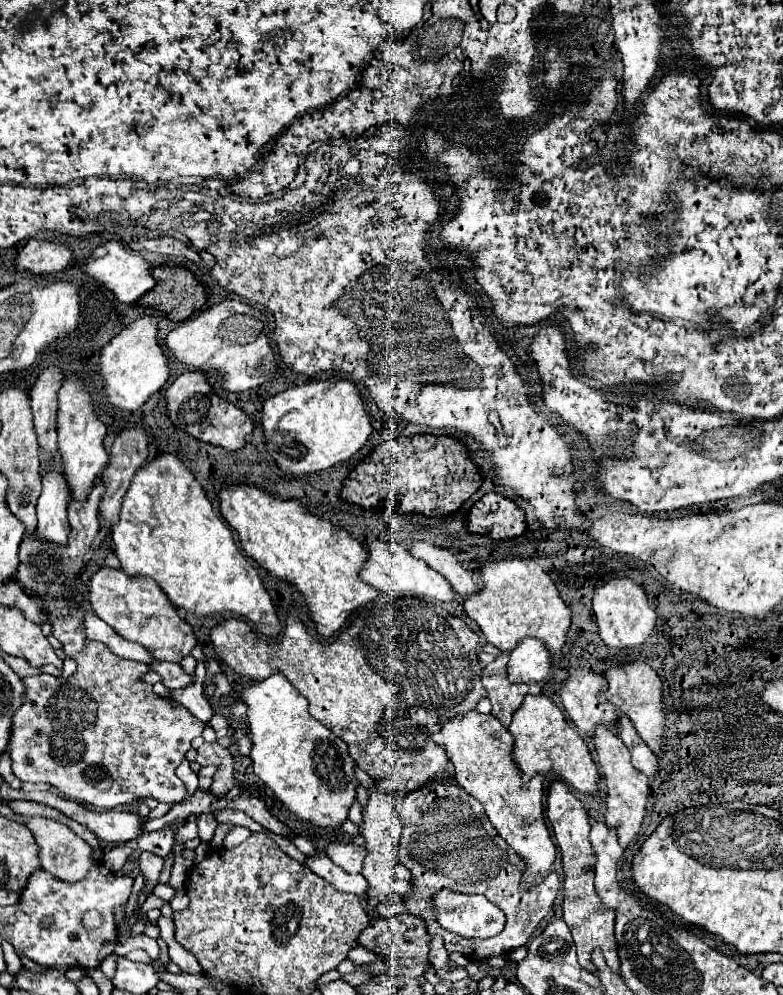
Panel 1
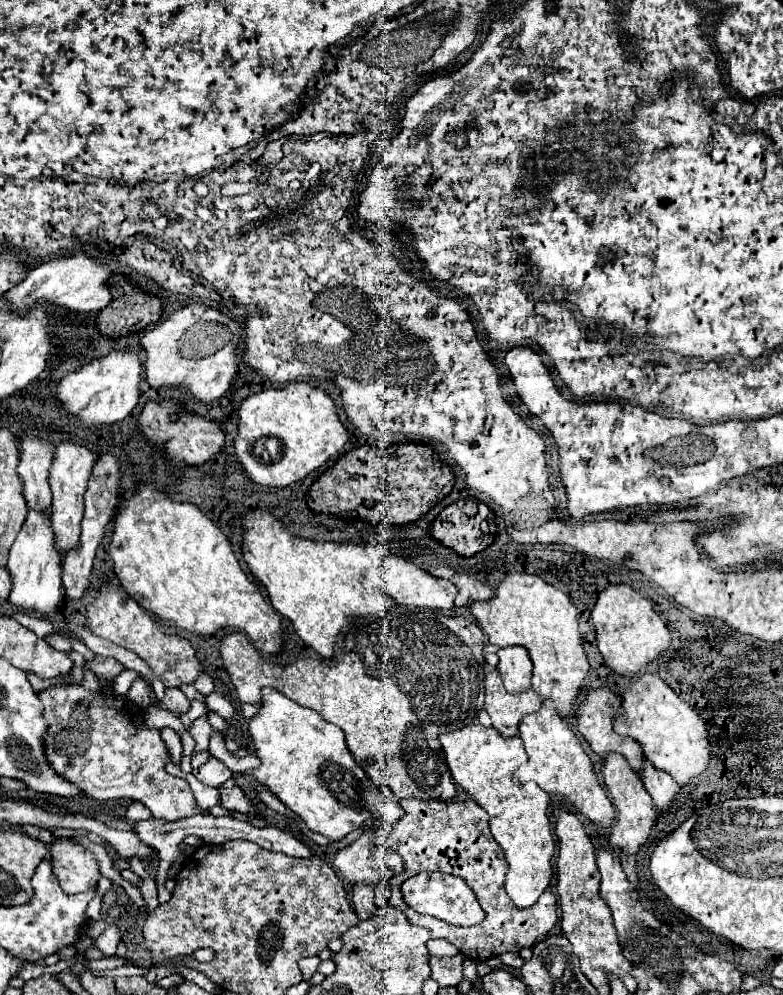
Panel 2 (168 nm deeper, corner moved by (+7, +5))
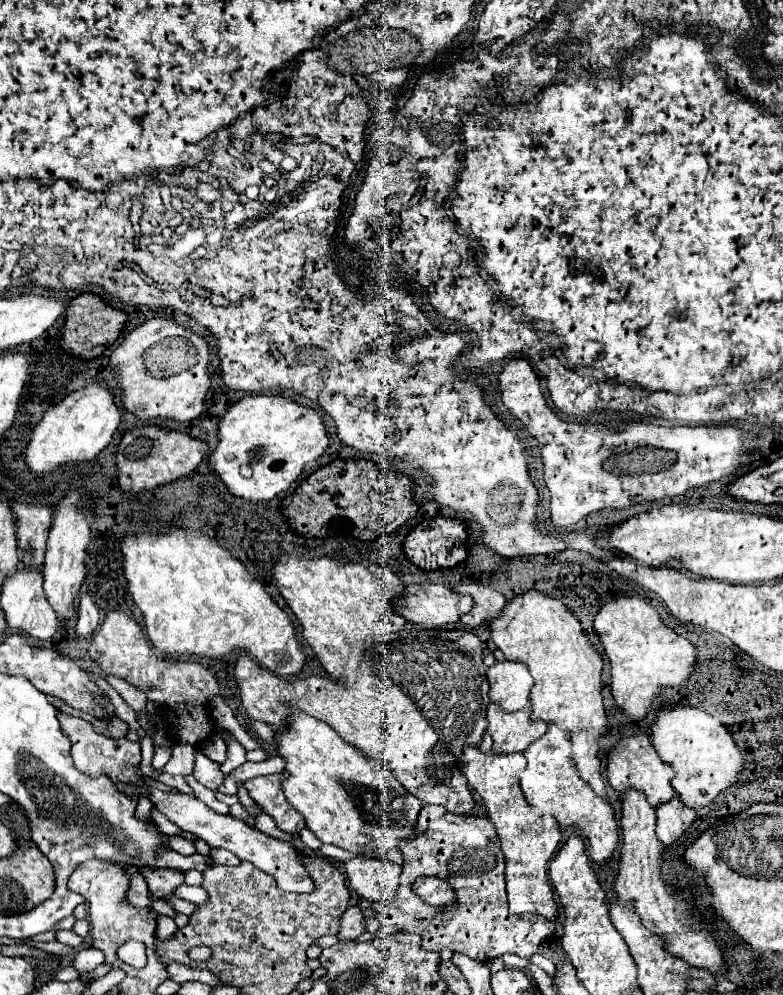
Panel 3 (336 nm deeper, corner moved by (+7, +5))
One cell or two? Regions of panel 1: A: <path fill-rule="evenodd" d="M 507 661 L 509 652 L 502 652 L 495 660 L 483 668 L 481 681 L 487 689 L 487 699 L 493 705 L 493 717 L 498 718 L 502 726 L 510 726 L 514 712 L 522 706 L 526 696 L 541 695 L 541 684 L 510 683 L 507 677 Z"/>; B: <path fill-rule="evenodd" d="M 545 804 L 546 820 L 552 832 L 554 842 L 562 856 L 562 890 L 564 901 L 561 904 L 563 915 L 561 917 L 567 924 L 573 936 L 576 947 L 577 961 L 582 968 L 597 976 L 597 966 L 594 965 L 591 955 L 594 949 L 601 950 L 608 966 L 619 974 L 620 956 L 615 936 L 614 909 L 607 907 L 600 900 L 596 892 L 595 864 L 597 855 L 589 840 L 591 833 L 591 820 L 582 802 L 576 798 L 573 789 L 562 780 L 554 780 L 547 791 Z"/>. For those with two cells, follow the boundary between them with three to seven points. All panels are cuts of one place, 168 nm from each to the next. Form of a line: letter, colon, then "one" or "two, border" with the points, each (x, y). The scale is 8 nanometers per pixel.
A: one
B: one

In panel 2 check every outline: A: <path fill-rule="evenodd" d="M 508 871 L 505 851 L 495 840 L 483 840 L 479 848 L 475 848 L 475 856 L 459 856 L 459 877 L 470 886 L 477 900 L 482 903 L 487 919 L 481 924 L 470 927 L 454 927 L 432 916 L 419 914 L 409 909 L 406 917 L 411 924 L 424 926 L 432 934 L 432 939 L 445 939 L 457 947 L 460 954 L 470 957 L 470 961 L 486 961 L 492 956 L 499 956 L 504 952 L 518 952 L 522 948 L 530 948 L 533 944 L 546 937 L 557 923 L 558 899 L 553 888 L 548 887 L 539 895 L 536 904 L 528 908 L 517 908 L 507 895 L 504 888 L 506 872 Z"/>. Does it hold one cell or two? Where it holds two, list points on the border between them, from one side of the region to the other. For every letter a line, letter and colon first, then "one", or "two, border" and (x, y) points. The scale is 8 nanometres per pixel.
A: one

